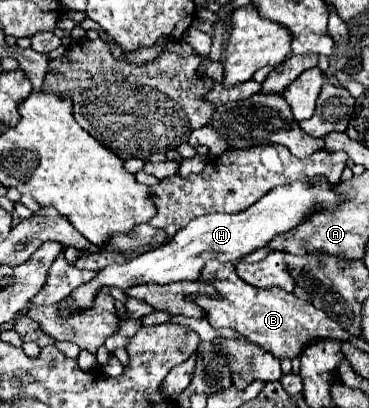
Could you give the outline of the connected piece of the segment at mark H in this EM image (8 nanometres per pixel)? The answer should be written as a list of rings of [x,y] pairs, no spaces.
[[[321,179],[315,185],[291,183],[291,185],[275,187],[263,199],[259,199],[259,203],[251,205],[247,211],[233,213],[233,215],[229,215],[229,213],[203,215],[203,217],[191,221],[187,227],[183,227],[175,237],[171,237],[161,247],[151,249],[139,257],[133,257],[123,265],[113,263],[111,267],[101,269],[89,283],[71,291],[71,295],[59,303],[57,313],[63,319],[67,319],[71,315],[77,315],[77,313],[91,309],[97,293],[103,287],[127,289],[133,285],[147,285],[147,283],[165,285],[165,283],[173,283],[173,281],[199,281],[207,261],[219,261],[219,263],[231,261],[231,263],[235,263],[241,257],[249,255],[251,251],[265,247],[275,235],[299,225],[303,219],[307,219],[307,215],[311,215],[311,211],[315,207],[329,207],[329,205],[337,203],[339,195],[331,189],[333,187]]]

